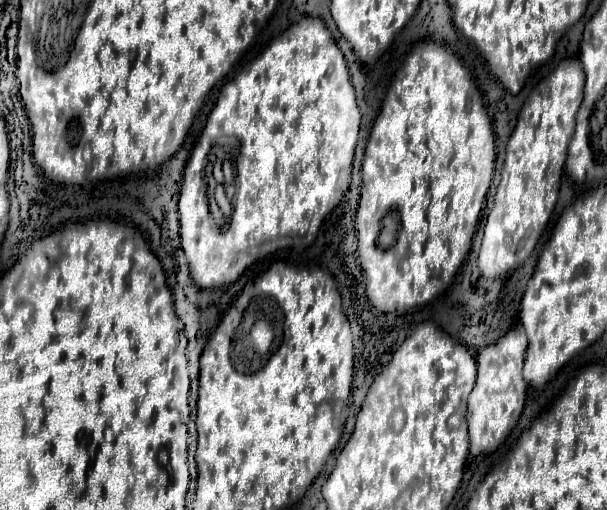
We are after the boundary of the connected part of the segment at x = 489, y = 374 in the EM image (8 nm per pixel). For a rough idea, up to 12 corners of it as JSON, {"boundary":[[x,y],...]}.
{"boundary":[[524,332],[478,360],[466,414],[472,456],[496,452],[520,420]]}

